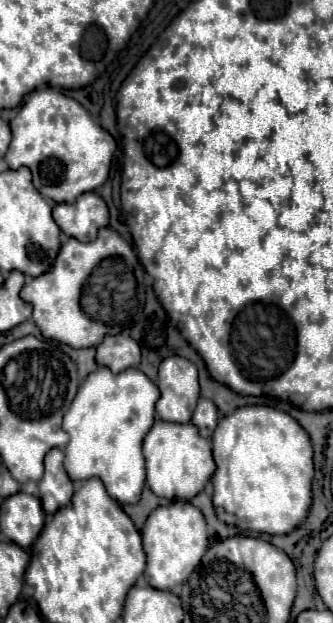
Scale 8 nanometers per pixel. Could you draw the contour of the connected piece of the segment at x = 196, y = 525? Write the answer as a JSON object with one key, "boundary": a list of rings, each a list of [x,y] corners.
{"boundary":[[[172,502],[168,506],[158,506],[146,520],[142,530],[142,544],[148,556],[144,578],[152,588],[172,590],[176,584],[188,580],[196,564],[208,550],[208,534],[204,514],[190,502]]]}

